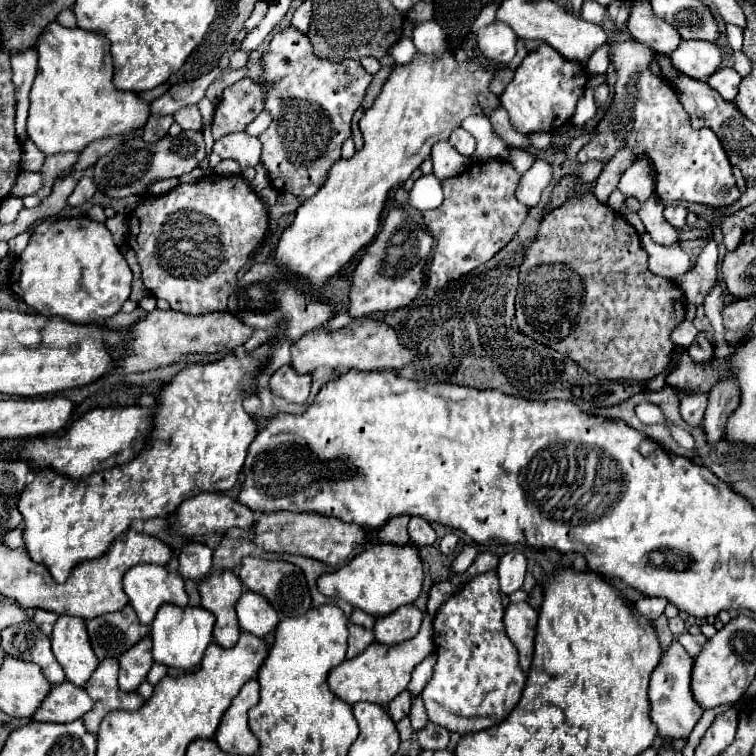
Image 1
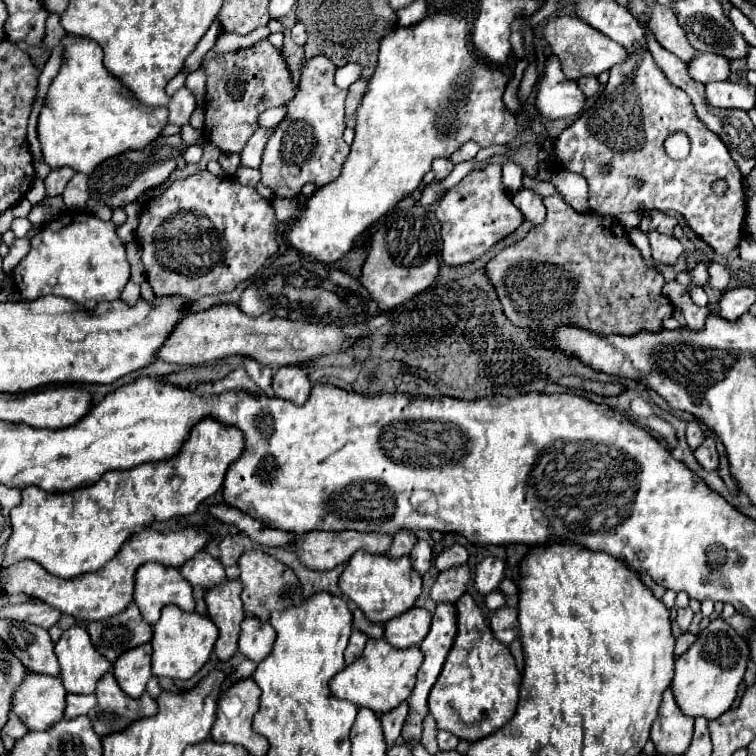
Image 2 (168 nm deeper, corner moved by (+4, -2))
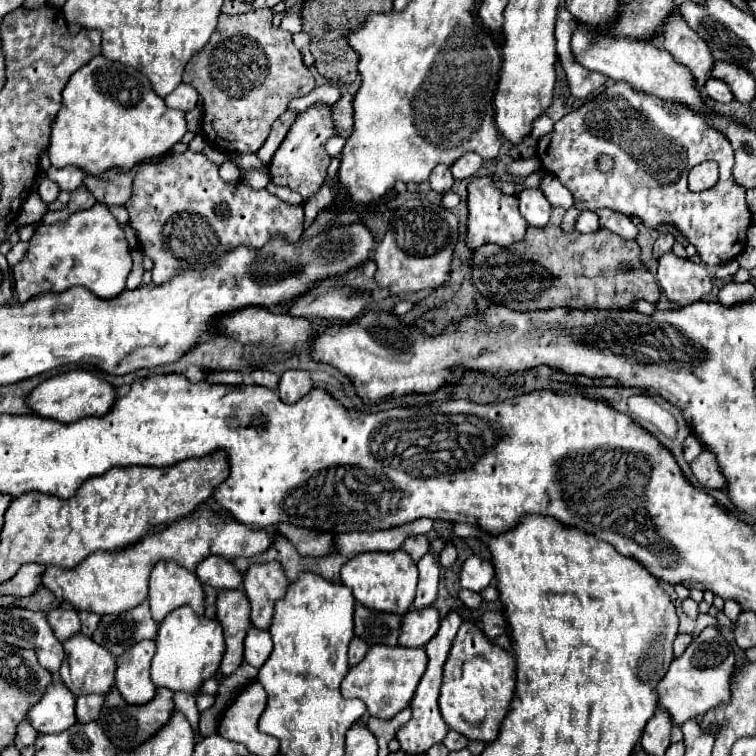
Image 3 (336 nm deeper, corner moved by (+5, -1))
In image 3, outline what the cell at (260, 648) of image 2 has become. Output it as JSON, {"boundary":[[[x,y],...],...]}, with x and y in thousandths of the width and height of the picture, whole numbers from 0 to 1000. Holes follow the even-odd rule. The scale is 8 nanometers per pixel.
{"boundary":[[[332,829],[324,843],[324,864],[321,864],[324,877],[329,877],[335,882],[345,882],[353,874],[353,869],[358,866],[358,861],[361,861],[358,837]]]}

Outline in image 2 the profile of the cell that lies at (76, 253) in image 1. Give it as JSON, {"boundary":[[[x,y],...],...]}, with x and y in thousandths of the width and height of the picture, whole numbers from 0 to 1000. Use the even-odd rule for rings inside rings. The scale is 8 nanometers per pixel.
{"boundary":[[[90,280],[56,299],[42,317],[40,336],[19,354],[19,373],[32,397],[71,389],[95,394],[116,410],[132,399],[156,397],[169,368],[172,349],[167,344],[167,328],[151,296],[116,280]]]}

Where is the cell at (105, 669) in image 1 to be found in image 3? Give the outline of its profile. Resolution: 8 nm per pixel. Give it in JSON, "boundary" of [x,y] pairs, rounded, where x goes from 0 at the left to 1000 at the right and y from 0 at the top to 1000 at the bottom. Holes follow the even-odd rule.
{"boundary":[[[149,909],[149,914],[144,914],[139,919],[139,930],[136,930],[136,943],[131,943],[131,959],[136,959],[136,967],[142,970],[142,975],[147,975],[147,983],[163,993],[171,993],[181,985],[187,985],[192,978],[197,978],[205,967],[210,967],[226,948],[231,933],[229,933],[229,914],[226,911],[208,911],[208,919],[189,933],[168,933],[168,927],[163,927],[160,917]]]}

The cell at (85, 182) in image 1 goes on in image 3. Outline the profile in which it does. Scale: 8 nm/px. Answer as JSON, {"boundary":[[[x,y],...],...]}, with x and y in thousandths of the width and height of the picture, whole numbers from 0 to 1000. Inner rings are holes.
{"boundary":[[[99,220],[81,221],[81,224],[65,221],[60,231],[67,239],[73,239],[83,253],[91,253],[91,255],[97,255],[102,247],[107,247],[110,245],[110,234],[112,234],[112,229]]]}

